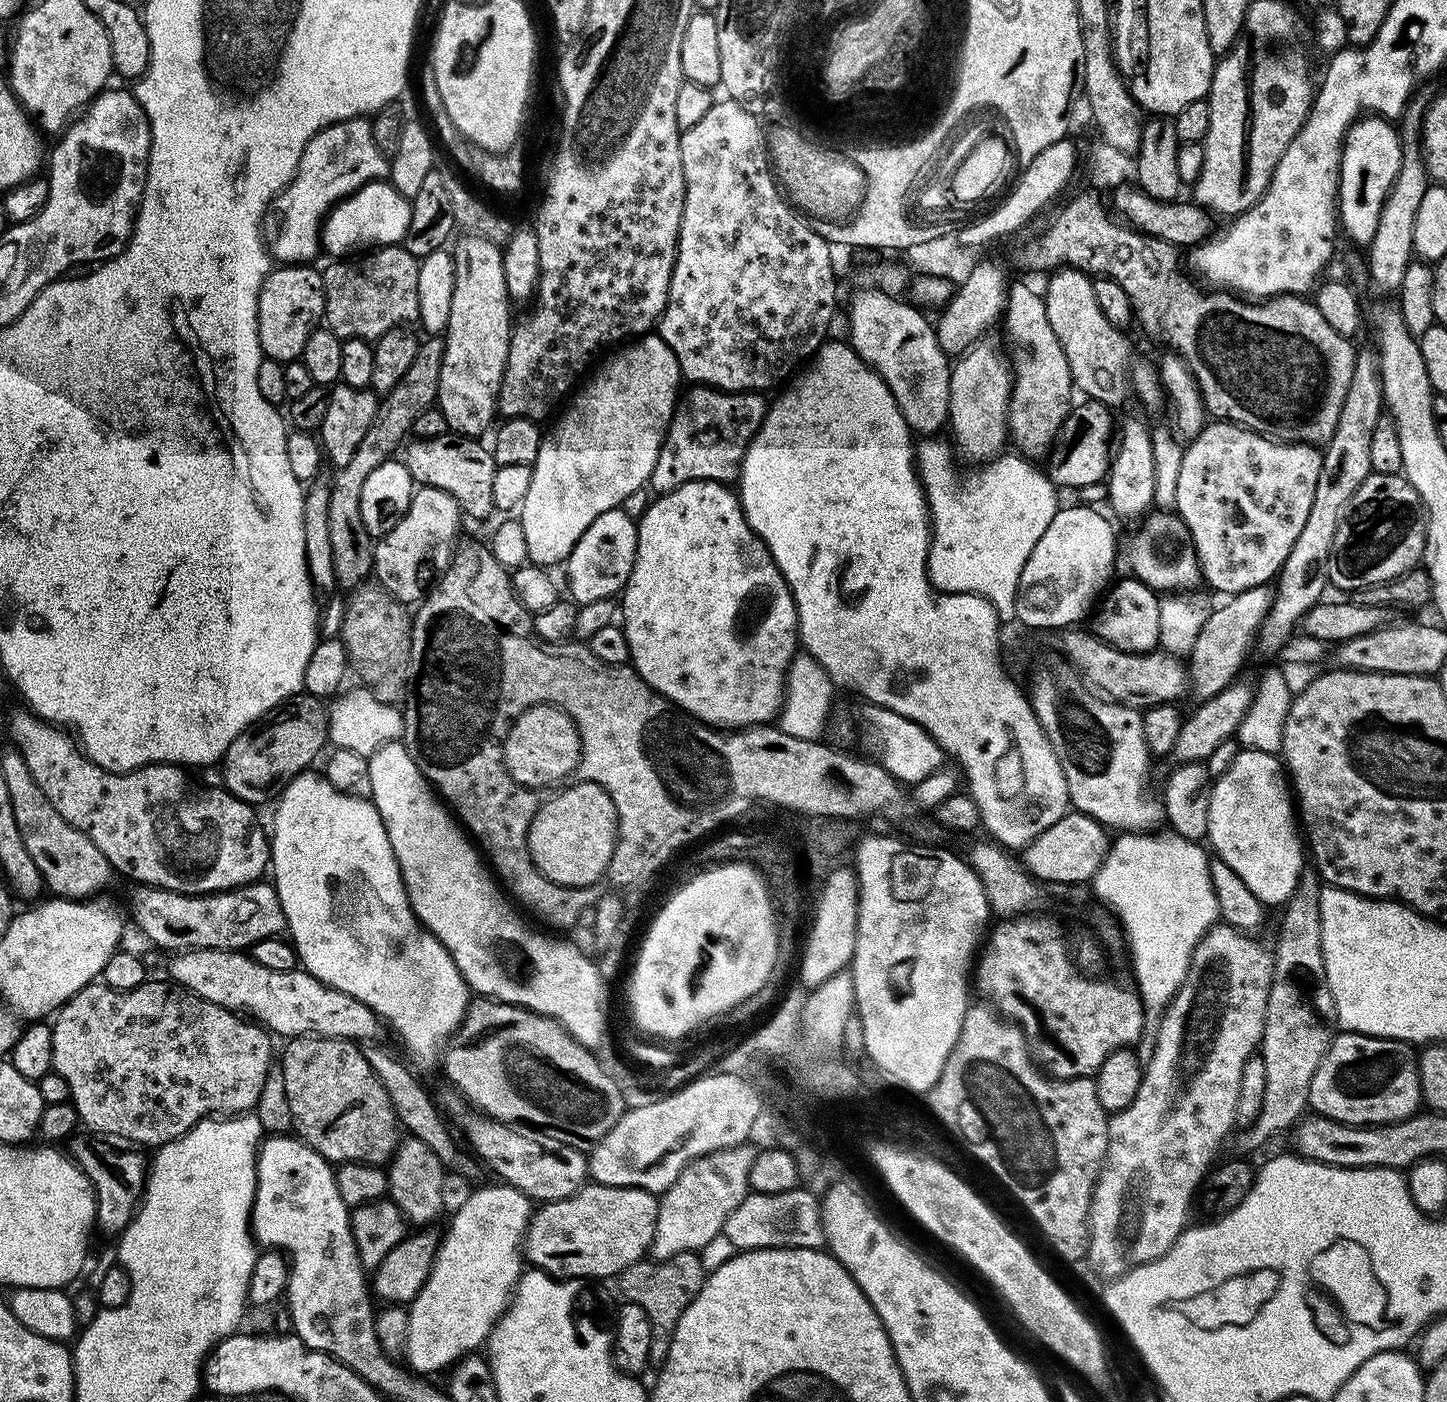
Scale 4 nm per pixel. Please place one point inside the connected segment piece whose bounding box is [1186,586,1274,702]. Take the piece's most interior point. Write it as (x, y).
(1227, 635)

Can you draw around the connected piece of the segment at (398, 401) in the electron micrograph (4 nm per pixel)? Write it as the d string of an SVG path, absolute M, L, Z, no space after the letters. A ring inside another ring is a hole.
M427 337L421 341L418 354L406 374L385 393L383 400L377 405L374 422L370 422L370 430L366 430L362 442L358 442L358 450L354 450L354 455L350 462L346 462L346 466L335 469L336 477L330 480L330 550L334 550L334 574L341 589L358 587L374 572L374 538L362 522L362 482L366 482L366 478L370 478L370 473L378 470L382 462L393 459L394 454L401 451L418 415L435 403L443 357L444 341L441 337Z

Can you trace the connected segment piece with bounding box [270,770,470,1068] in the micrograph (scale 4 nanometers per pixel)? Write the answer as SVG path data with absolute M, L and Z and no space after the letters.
M305 770L285 786L284 791L280 793L274 804L276 817L272 820L272 828L270 824L270 876L276 886L280 908L284 912L284 922L287 935L290 937L290 943L296 949L303 971L308 972L314 978L318 978L324 984L330 985L334 990L342 990L346 994L350 994L350 998L358 998L358 1002L370 1006L370 1010L374 1010L374 1014L380 1017L381 1021L386 1022L387 1027L389 1024L392 1027L393 1034L404 1043L405 1050L412 1055L413 1061L411 1060L411 1063L413 1065L421 1064L424 1068L432 1068L436 1064L437 1067L446 1045L455 1036L457 1028L460 1027L460 1023L468 1012L470 1003L469 986L462 978L452 955L444 949L444 944L438 942L438 938L433 932L428 931L417 920L408 901L408 891L404 888L400 863L396 860L392 843L386 834L386 826L382 822L375 804L372 803L371 799L352 796L336 789L324 774L315 776L314 773L315 771Z

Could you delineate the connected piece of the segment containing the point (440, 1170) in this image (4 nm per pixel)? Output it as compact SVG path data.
M405 1135L396 1147L396 1154L386 1165L388 1173L388 1196L398 1206L409 1225L432 1226L444 1212L444 1163L418 1138Z

